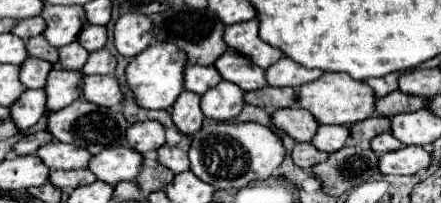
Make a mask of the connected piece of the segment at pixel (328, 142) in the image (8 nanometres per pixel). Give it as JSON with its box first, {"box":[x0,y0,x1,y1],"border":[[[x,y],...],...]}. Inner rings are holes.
{"box":[313,125,349,153],"border":[[[321,125],[317,135],[313,137],[313,145],[327,153],[339,151],[341,147],[345,147],[347,141],[349,141],[349,129],[343,125]]]}

